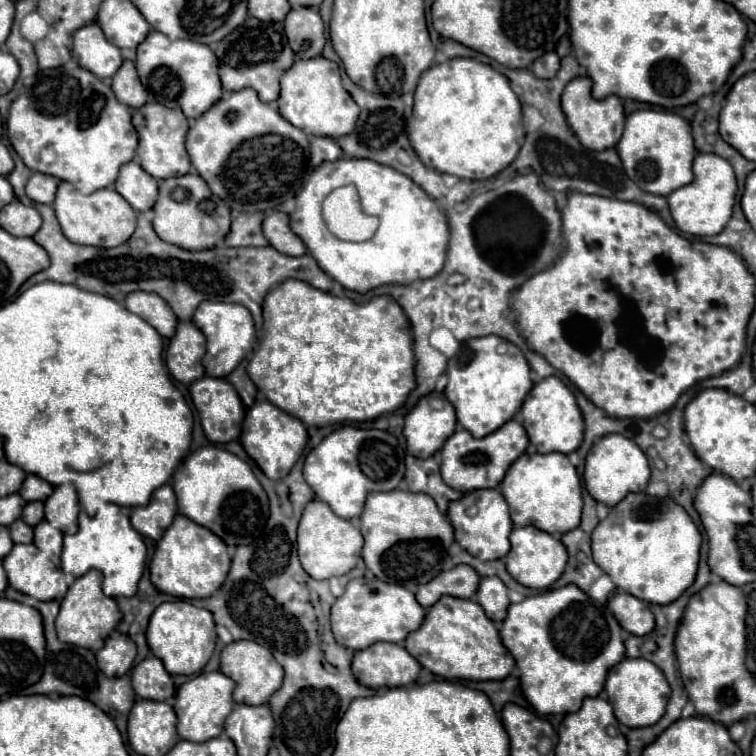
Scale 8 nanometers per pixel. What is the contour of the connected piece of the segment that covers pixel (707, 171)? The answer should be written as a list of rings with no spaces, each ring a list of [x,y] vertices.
[[[697,152],[692,164],[695,179],[685,185],[675,189],[667,199],[671,207],[671,215],[677,223],[677,227],[683,233],[697,235],[697,237],[707,237],[707,235],[717,235],[725,229],[727,221],[733,215],[733,205],[735,205],[735,195],[737,195],[737,179],[735,171],[731,169],[729,161],[715,153]]]

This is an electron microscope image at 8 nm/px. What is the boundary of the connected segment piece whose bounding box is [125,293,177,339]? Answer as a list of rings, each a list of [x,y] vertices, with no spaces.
[[[129,293],[125,299],[127,309],[131,313],[143,317],[149,325],[153,325],[163,337],[173,337],[177,329],[177,317],[157,293]]]

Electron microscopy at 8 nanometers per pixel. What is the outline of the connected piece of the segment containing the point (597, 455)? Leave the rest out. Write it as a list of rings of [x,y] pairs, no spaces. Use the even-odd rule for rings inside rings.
[[[611,433],[607,437],[601,437],[589,451],[585,461],[585,487],[597,501],[613,507],[617,505],[627,493],[639,493],[645,491],[649,483],[649,463],[645,453],[639,449],[639,445],[619,433]]]

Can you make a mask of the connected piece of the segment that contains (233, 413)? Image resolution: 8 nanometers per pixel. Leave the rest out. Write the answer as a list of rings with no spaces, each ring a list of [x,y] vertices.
[[[201,377],[199,381],[191,383],[191,399],[199,411],[203,431],[211,443],[229,443],[229,441],[239,439],[241,423],[245,417],[245,405],[243,405],[241,397],[237,395],[235,387],[227,379]]]

